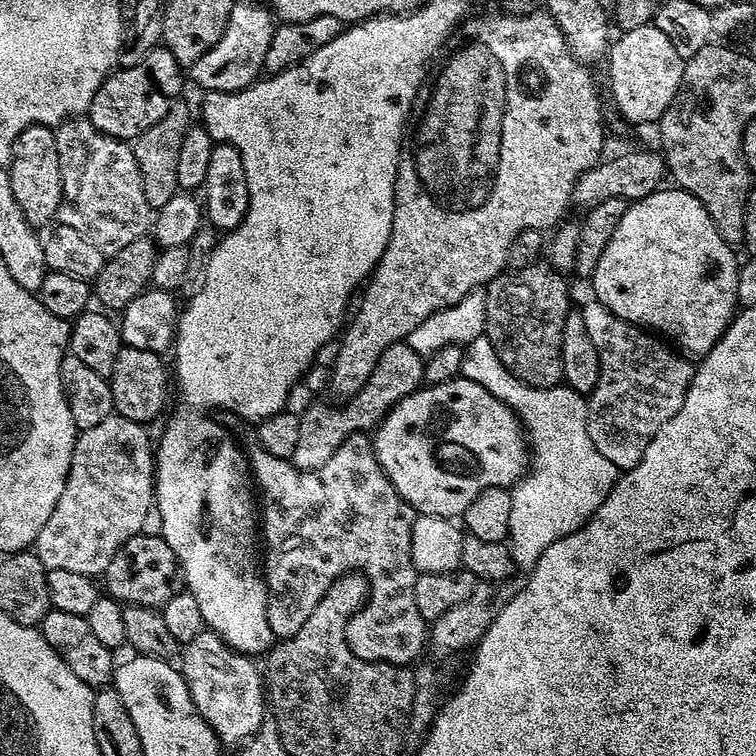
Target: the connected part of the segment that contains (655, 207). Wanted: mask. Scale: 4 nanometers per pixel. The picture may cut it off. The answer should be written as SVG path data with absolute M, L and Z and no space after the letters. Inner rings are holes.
M679 186L668 187L661 187L659 192L629 203L626 214L622 214L622 222L618 222L618 230L614 230L614 238L610 238L606 250L602 253L602 258L598 258L598 266L590 278L590 284L596 291L593 292L595 299L599 300L602 306L606 306L606 310L610 310L618 318L631 324L638 324L645 330L651 330L653 333L667 338L677 349L683 350L689 357L703 358L724 337L724 331L728 329L729 324L737 315L738 259L736 260L735 254L732 253L735 252L733 245L726 243L722 234L718 234L718 230L714 230L714 222L710 222L710 214L706 214L706 206L702 206L702 202L698 202L698 198L694 198L694 194L685 192L683 188Z

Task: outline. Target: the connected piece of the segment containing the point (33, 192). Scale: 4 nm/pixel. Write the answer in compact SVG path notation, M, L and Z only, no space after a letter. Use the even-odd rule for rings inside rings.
M31 124L22 130L12 147L12 159L7 170L10 190L29 223L33 226L51 225L57 219L62 198L62 166L58 166L55 131L47 124Z

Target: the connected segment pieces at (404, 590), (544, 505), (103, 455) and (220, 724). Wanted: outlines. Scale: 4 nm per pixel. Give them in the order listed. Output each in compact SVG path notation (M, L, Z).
M356 432L350 438L346 438L346 442L342 442L342 446L338 446L334 458L330 458L330 462L326 462L326 466L322 466L313 472L302 472L299 468L293 466L291 460L274 458L274 454L266 454L266 450L259 446L253 448L252 453L250 451L247 453L246 459L250 465L251 475L254 477L255 487L258 489L259 495L260 492L264 495L264 504L262 500L262 544L263 547L264 544L268 547L268 553L263 553L262 556L262 575L265 584L268 585L268 625L273 637L285 640L294 634L298 634L298 630L302 630L302 625L306 623L306 618L310 618L314 606L318 606L318 602L322 602L322 598L339 576L344 576L347 572L362 572L368 577L370 591L364 607L360 609L354 620L355 635L356 632L360 635L357 640L355 637L352 644L354 654L363 660L377 660L387 664L403 664L405 666L411 665L413 663L411 660L417 659L416 661L419 661L421 659L419 656L426 652L426 622L422 618L422 614L418 614L418 605L414 603L414 582L418 573L410 554L412 531L418 513L416 509L402 499L398 490L394 490L390 478L384 473L378 462L375 443L365 433Z
M485 335L474 338L469 344L463 345L464 357L462 358L462 366L460 367L460 376L466 380L473 380L478 386L482 386L494 398L498 398L516 413L525 433L530 449L530 463L528 471L524 473L524 477L519 480L511 489L512 505L510 506L510 530L508 531L507 543L512 550L512 562L517 569L530 570L537 562L538 558L542 558L542 554L546 554L546 546L554 546L554 542L558 542L558 538L566 538L566 534L574 534L580 528L587 524L588 519L598 510L598 506L602 506L602 502L606 502L606 498L610 494L610 490L616 485L618 479L618 469L614 466L614 462L610 462L610 458L598 454L598 446L594 446L594 441L590 438L590 430L588 429L588 401L579 392L567 386L557 386L554 388L532 388L529 384L524 384L517 376L510 374L506 370L506 366L502 366L502 362L498 358L498 354L494 354L494 346L490 346L488 337Z
M115 414L110 415L105 421L83 429L77 435L66 486L55 503L49 521L39 531L34 545L36 556L48 570L69 570L93 578L99 577L122 545L140 534L146 514L153 507L154 497L154 444L148 438L145 425Z
M211 630L194 638L194 642L183 645L182 671L184 681L198 706L198 714L214 730L221 745L243 746L259 732L266 719L266 689L264 677L257 661L243 652L236 652Z

